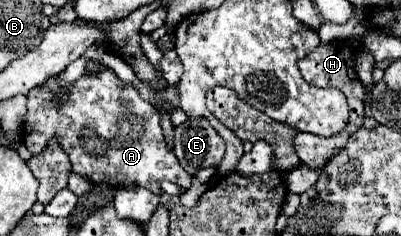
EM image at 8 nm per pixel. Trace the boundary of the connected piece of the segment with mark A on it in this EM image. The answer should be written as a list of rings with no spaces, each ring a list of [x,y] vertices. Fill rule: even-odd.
[[[99,66],[97,72],[85,72],[77,82],[67,82],[61,78],[49,78],[43,86],[29,90],[27,94],[27,120],[23,126],[25,146],[31,154],[41,154],[43,148],[49,146],[53,138],[61,144],[61,148],[69,154],[71,172],[89,178],[91,182],[105,182],[111,186],[143,186],[155,194],[159,194],[159,180],[175,182],[179,188],[191,186],[191,176],[179,166],[173,152],[167,150],[163,142],[163,130],[159,124],[159,112],[139,96],[139,90],[133,84],[125,84],[117,78],[113,70],[107,66]]]

